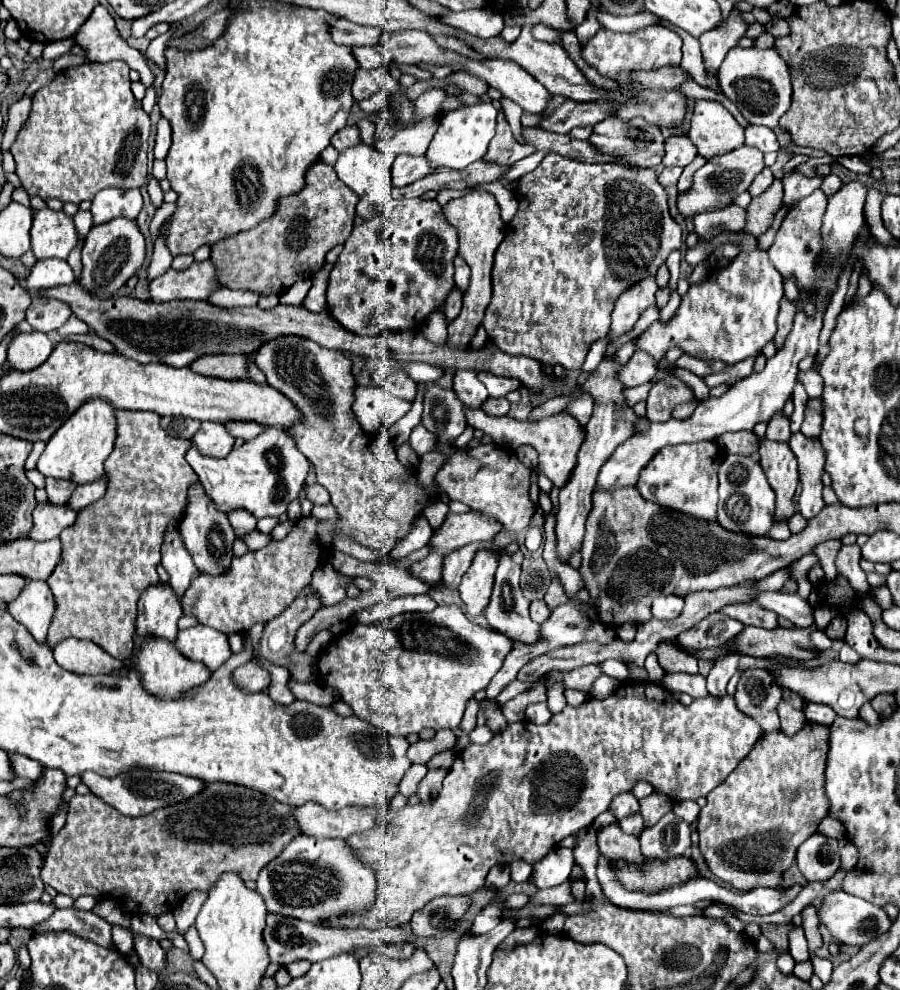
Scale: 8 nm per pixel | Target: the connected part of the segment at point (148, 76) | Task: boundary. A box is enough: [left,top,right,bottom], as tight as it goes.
[74,4,154,86]

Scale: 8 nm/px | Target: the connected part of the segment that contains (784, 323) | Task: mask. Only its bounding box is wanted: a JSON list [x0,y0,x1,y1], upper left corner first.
[774,296,796,346]

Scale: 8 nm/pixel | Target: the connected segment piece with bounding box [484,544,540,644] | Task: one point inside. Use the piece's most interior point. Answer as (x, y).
(507, 612)

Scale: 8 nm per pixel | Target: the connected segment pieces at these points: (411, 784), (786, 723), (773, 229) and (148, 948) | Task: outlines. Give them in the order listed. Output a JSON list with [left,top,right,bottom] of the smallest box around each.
[[400,764,428,798],[778,702,808,738],[758,206,786,250],[132,933,168,972]]

